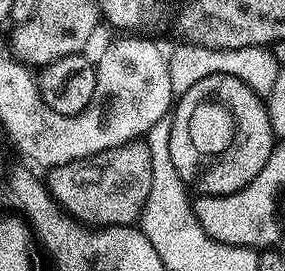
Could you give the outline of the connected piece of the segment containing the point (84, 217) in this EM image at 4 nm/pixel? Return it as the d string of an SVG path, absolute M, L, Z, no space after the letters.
M143 141L105 149L80 162L50 168L45 184L55 203L83 226L92 229L129 227L138 224L153 185L151 150Z

